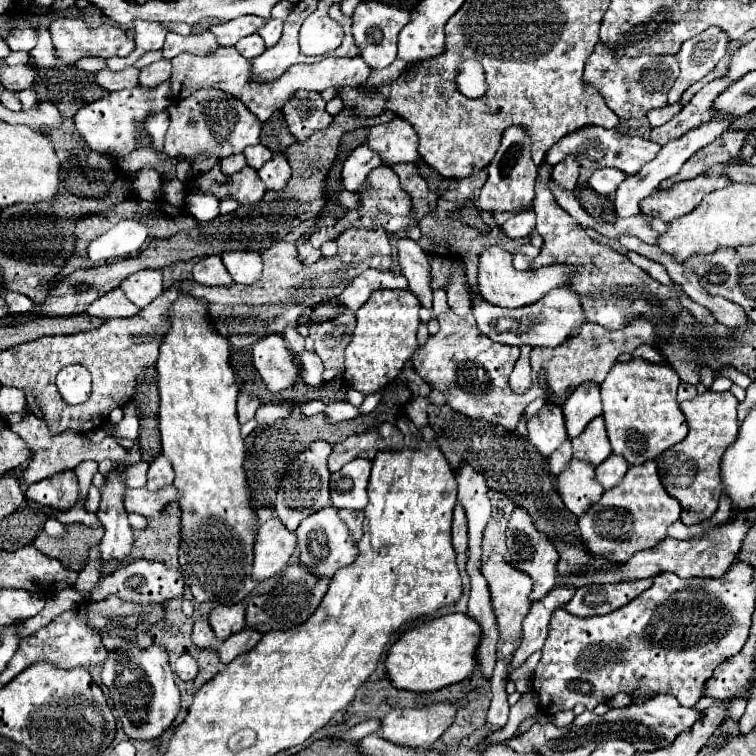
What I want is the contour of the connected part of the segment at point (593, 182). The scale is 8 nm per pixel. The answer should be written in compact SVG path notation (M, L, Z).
M599 168L595 170L589 180L587 180L587 186L593 188L593 192L601 194L601 196L607 196L609 192L617 190L617 186L625 180L627 176L623 172L619 172L617 168Z

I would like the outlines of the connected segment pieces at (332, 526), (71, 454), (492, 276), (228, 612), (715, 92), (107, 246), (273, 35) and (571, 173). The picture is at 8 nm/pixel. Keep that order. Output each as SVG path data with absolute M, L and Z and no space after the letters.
M333 504L307 516L307 520L303 520L295 530L295 536L299 540L299 552L301 552L299 564L315 572L315 576L319 578L331 578L339 568L353 564L355 556L359 554L357 544L351 540L349 528L343 524L343 520L339 520L339 510Z
M27 414L19 424L11 424L11 430L17 436L21 436L31 448L31 464L29 464L29 468L23 474L23 482L27 482L27 484L51 478L53 474L59 474L59 472L65 472L65 470L73 470L83 460L101 462L105 458L109 458L109 460L123 460L123 458L127 458L127 450L123 446L119 446L117 440L113 440L113 438L105 438L101 444L93 444L93 442L87 442L85 434L81 434L81 432L51 434L47 424L45 424L45 420L37 418L33 414Z
M499 246L485 248L479 256L479 274L477 274L477 286L479 294L483 296L485 302L499 306L499 308L521 308L527 304L537 302L543 294L547 294L553 288L561 288L563 284L569 282L573 274L571 266L565 264L555 264L555 266L545 266L539 268L537 272L519 272L513 268L513 254Z
M243 604L215 606L209 612L209 622L211 622L211 630L215 632L215 636L219 640L225 640L231 634L243 630L243 626L245 626L245 608L243 608Z
M723 78L709 82L705 88L701 88L691 98L691 102L677 116L673 116L673 120L669 120L667 124L663 124L659 128L653 128L651 130L651 140L663 146L669 140L675 140L679 136L683 136L687 130L697 128L703 122L707 122L715 114L717 96L731 84L733 84L733 80L723 80Z
M127 219L113 226L107 234L99 236L89 244L91 260L109 260L109 258L129 258L139 252L149 230L147 226L134 219Z
M267 18L265 24L263 24L263 28L259 28L257 34L265 40L265 46L271 48L271 46L275 46L275 44L279 42L279 38L281 38L281 28L283 28L283 22L281 22L281 20Z
M569 156L565 162L557 164L551 172L551 178L555 184L563 186L565 190L573 190L577 184L577 178L579 178L579 166L575 164L575 158Z

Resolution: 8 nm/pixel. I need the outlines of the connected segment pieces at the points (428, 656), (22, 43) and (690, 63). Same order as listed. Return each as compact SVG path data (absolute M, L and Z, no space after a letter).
M447 614L407 628L389 648L385 670L395 688L413 692L437 692L471 676L477 668L475 650L481 638L481 626L467 614Z
M13 28L9 32L9 36L5 38L7 46L11 50L23 50L23 52L31 52L35 48L37 42L37 34L33 28Z
M707 28L705 32L697 34L681 46L681 52L677 54L681 74L669 92L669 104L679 102L681 94L691 84L707 76L717 66L717 62L725 56L727 42L727 36L719 28Z

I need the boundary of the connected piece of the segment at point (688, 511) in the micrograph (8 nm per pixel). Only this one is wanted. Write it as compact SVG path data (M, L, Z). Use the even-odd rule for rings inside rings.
M703 392L693 400L681 402L681 410L689 424L689 436L679 444L665 450L655 462L659 468L659 478L669 492L669 496L677 498L681 504L681 522L685 526L693 526L709 520L719 504L719 496L723 492L723 484L719 480L719 468L723 452L729 444L735 442L739 422L737 422L737 398L731 392Z

